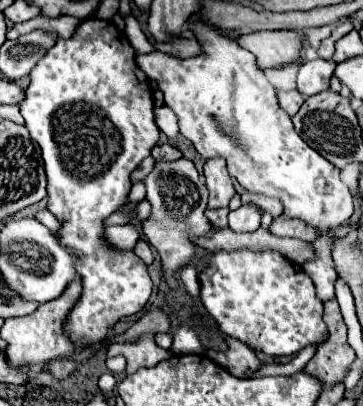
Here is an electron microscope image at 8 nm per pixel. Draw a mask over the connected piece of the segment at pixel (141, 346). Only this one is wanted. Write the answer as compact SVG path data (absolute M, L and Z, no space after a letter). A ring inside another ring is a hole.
M145 333L137 341L125 341L125 343L113 343L107 351L107 355L123 355L127 361L127 373L135 373L141 367L157 365L159 361L165 361L171 353L165 351L155 343L157 333Z

